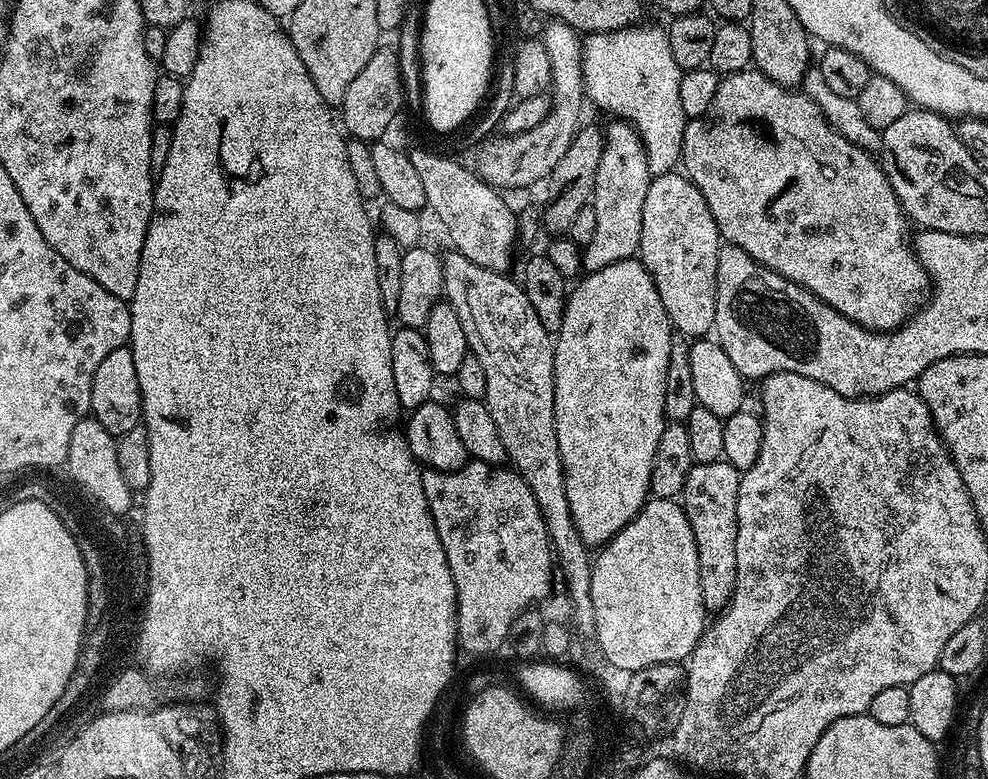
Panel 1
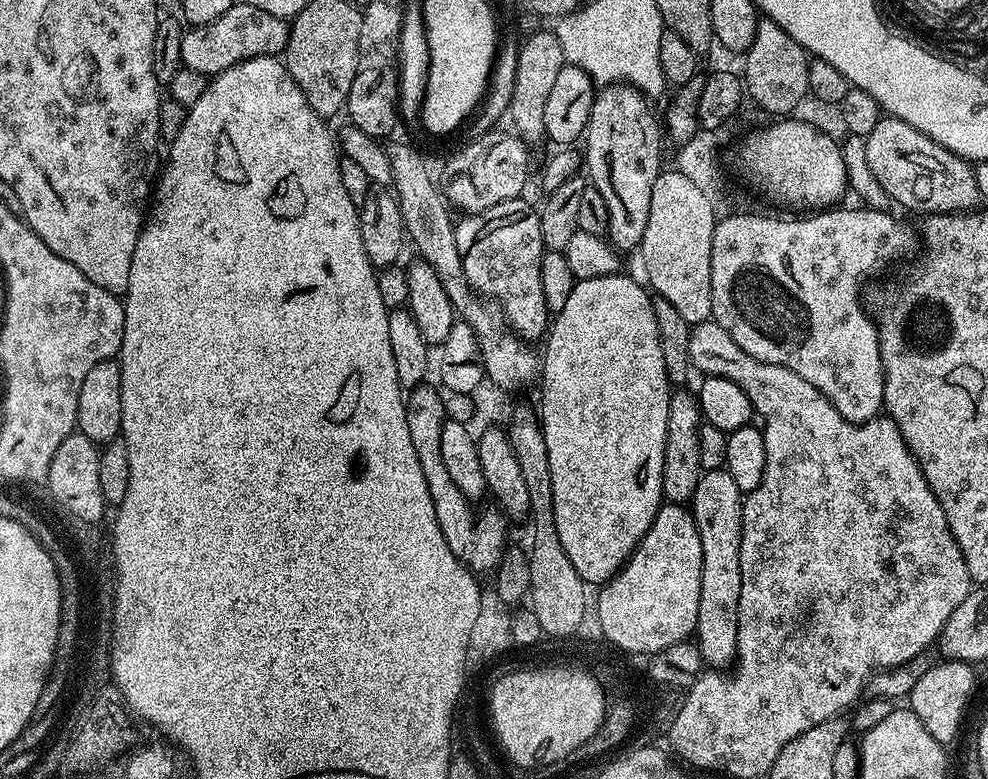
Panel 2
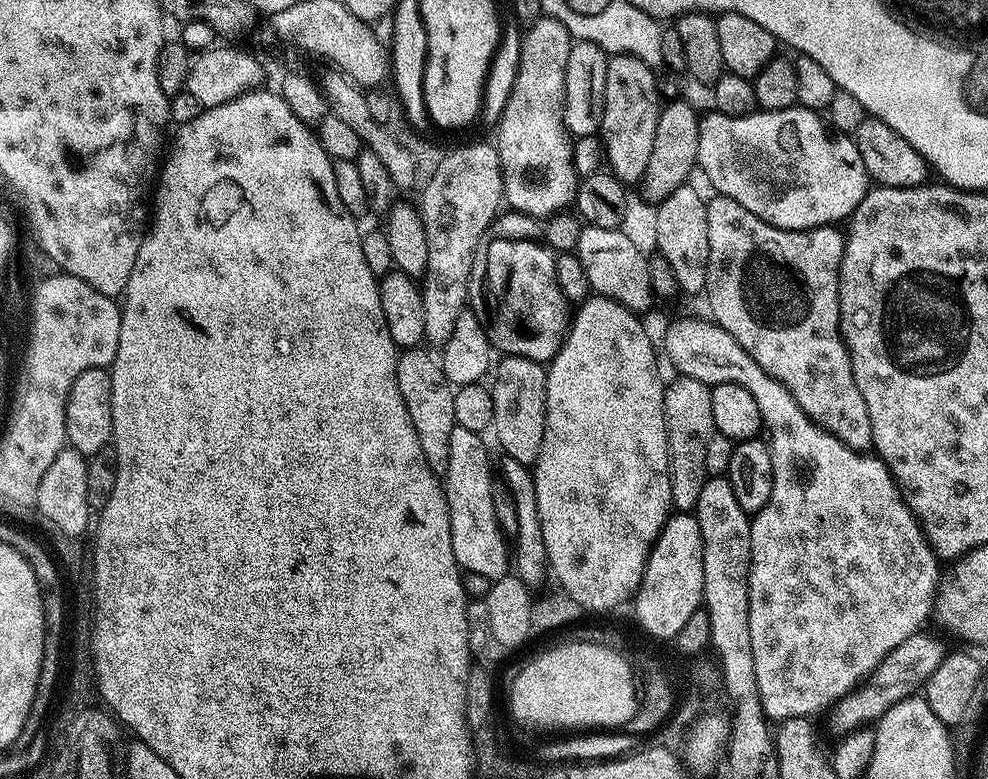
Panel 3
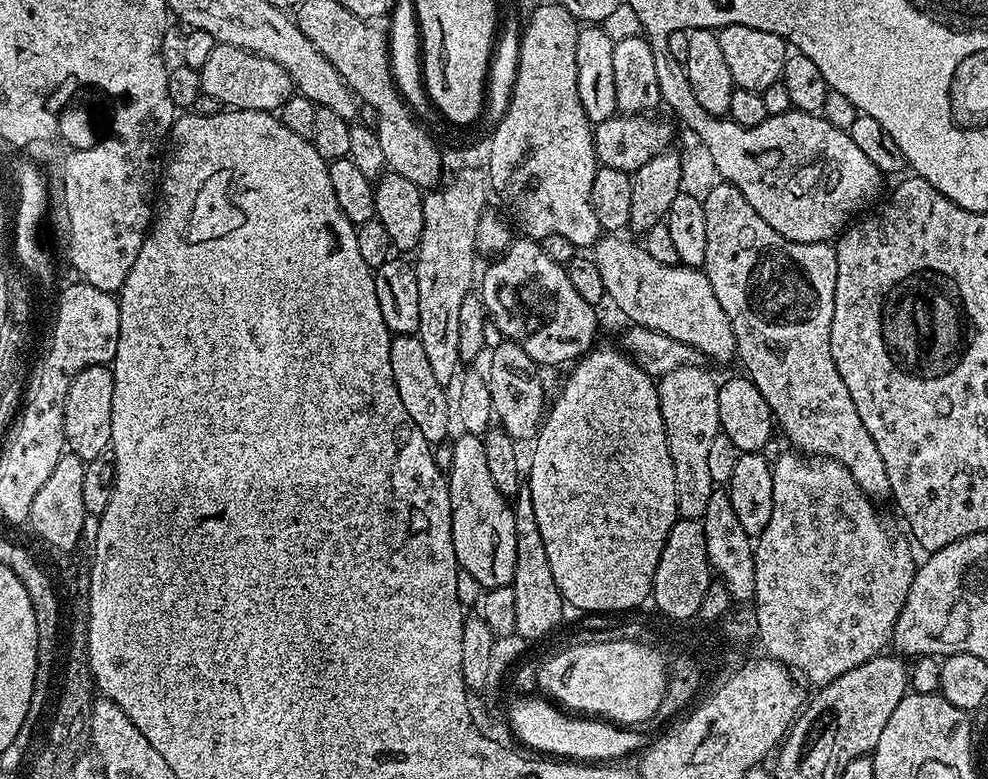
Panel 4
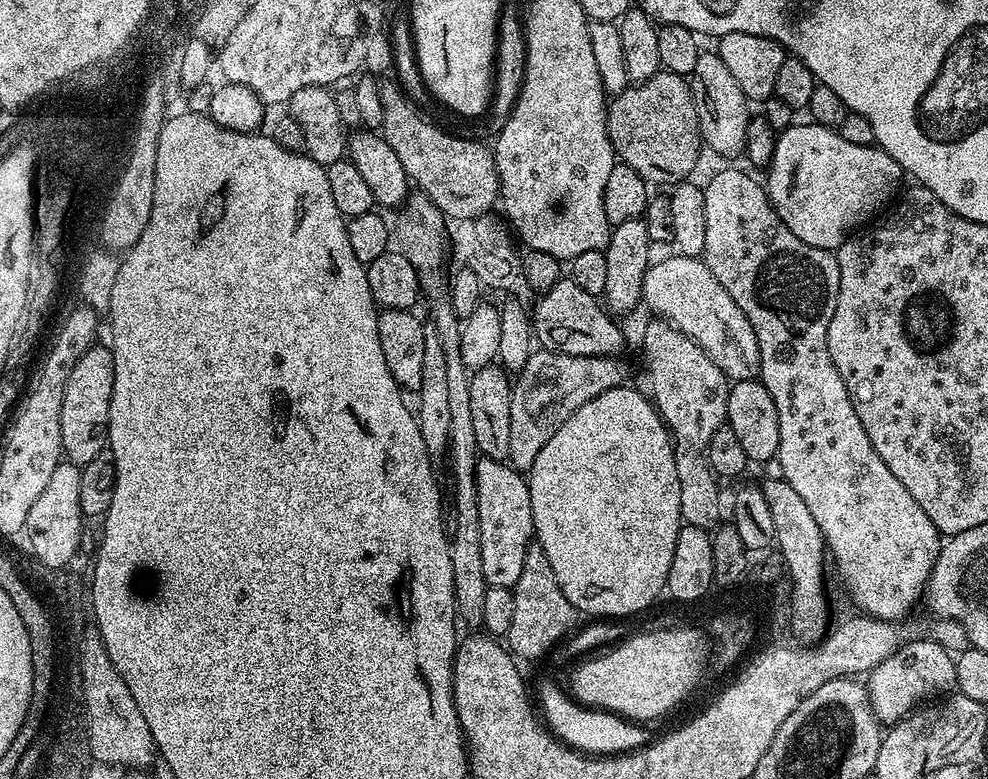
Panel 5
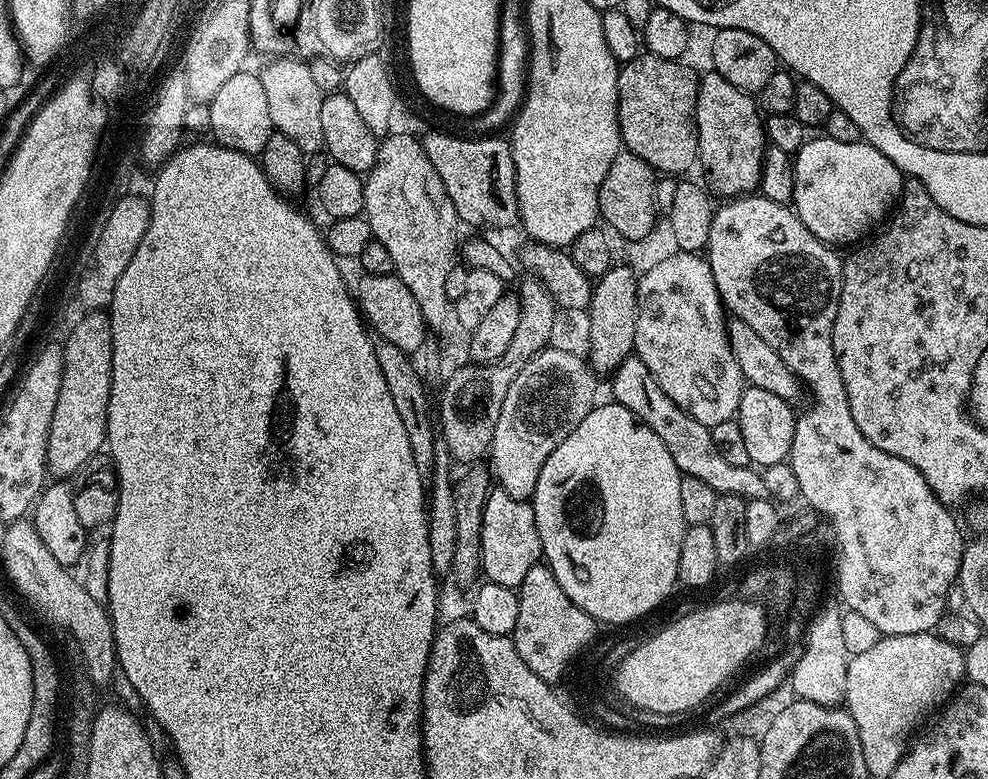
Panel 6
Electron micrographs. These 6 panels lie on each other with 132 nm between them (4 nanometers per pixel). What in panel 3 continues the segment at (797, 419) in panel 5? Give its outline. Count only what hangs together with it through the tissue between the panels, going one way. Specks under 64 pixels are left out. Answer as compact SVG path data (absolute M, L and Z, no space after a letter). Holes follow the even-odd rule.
M719 194L713 195L713 197L713 200L707 201L708 209L706 210L706 238L710 238L710 254L708 255L706 286L704 287L706 297L708 296L708 308L712 311L709 312L711 319L715 320L717 324L721 324L734 338L734 342L738 342L738 346L742 346L742 350L746 350L746 354L750 354L750 358L754 358L754 362L758 362L758 366L762 366L762 370L766 370L766 374L770 374L770 378L780 380L782 386L786 386L786 390L790 390L794 402L798 402L798 406L802 406L804 413L814 423L837 436L846 446L857 450L871 449L872 431L868 421L866 398L862 398L862 394L854 382L852 358L848 353L847 344L844 343L844 337L840 335L840 267L844 257L845 233L836 226L807 228L805 232L782 230L762 222L762 218L750 214L750 210L746 210L746 206L738 206L738 202L734 202L734 198L726 198Z

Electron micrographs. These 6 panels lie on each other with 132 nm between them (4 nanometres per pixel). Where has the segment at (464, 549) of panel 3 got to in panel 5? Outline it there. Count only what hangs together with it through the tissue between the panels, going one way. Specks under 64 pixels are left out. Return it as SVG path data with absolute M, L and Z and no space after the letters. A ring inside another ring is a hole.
M480 458L476 461L476 489L484 580L489 588L513 589L518 578L522 578L528 545L534 540L528 481L511 463Z

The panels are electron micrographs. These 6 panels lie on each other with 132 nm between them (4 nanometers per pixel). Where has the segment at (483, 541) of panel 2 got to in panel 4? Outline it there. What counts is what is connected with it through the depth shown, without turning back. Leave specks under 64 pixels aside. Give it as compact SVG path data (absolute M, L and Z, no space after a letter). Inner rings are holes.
M393 335L390 342L390 374L394 374L394 386L398 386L398 398L402 398L402 406L406 406L406 414L414 421L414 426L422 430L422 438L433 446L439 446L448 436L448 412L450 416L450 402L445 385L434 378L430 361L426 358L419 335Z

